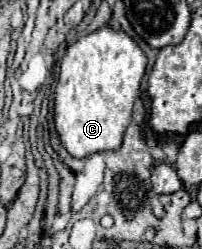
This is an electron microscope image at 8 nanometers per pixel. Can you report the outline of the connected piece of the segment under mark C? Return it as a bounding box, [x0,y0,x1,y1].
[55,26,147,158]

